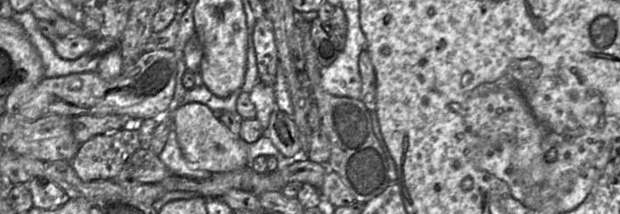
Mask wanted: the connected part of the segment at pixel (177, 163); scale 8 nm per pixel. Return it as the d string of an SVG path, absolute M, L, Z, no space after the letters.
M174 129L168 135L165 146L158 156L161 162L177 176L196 180L207 179L212 173L191 165L183 156Z

